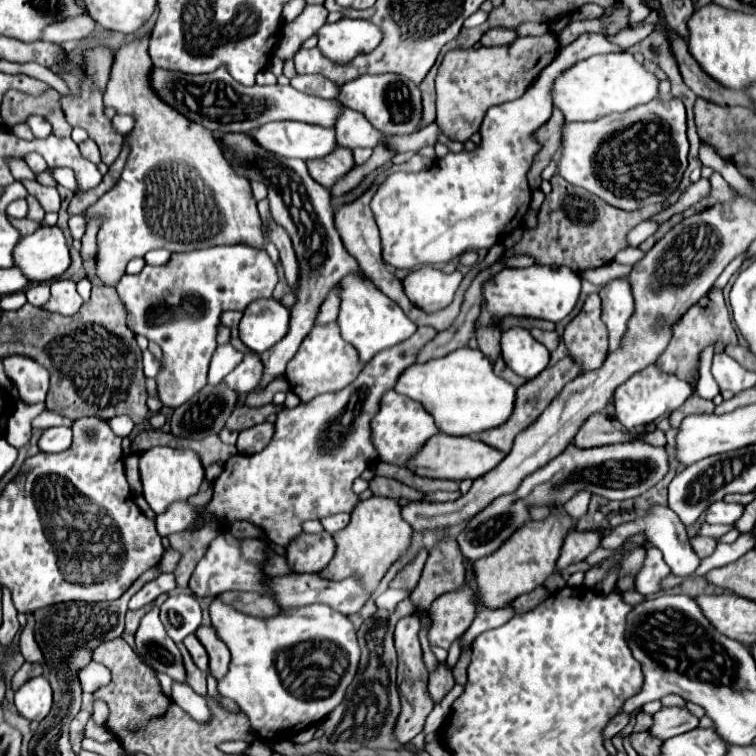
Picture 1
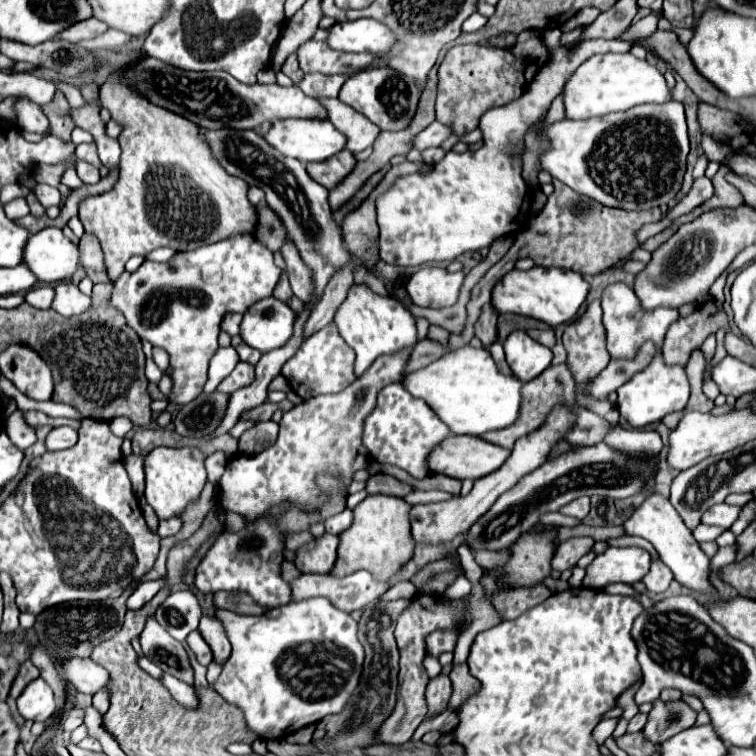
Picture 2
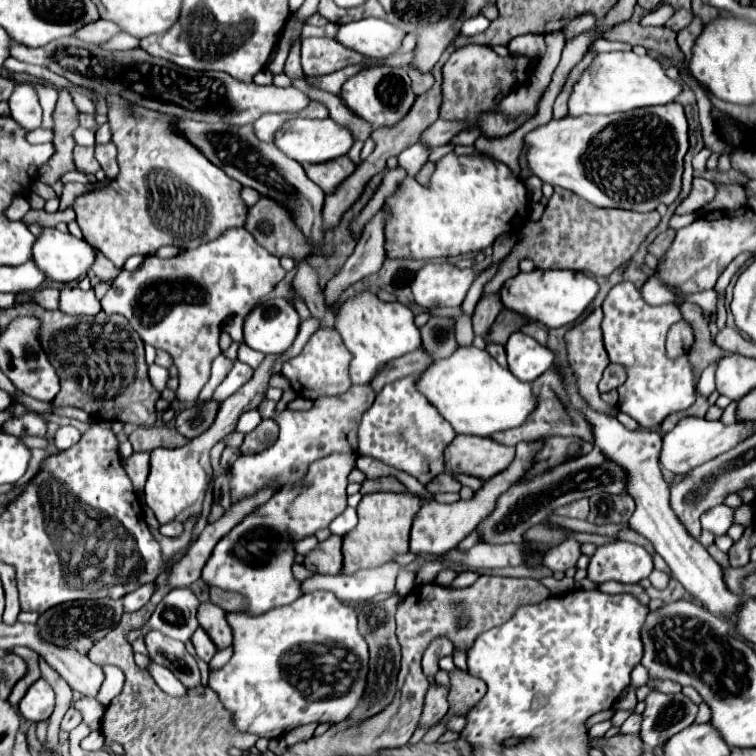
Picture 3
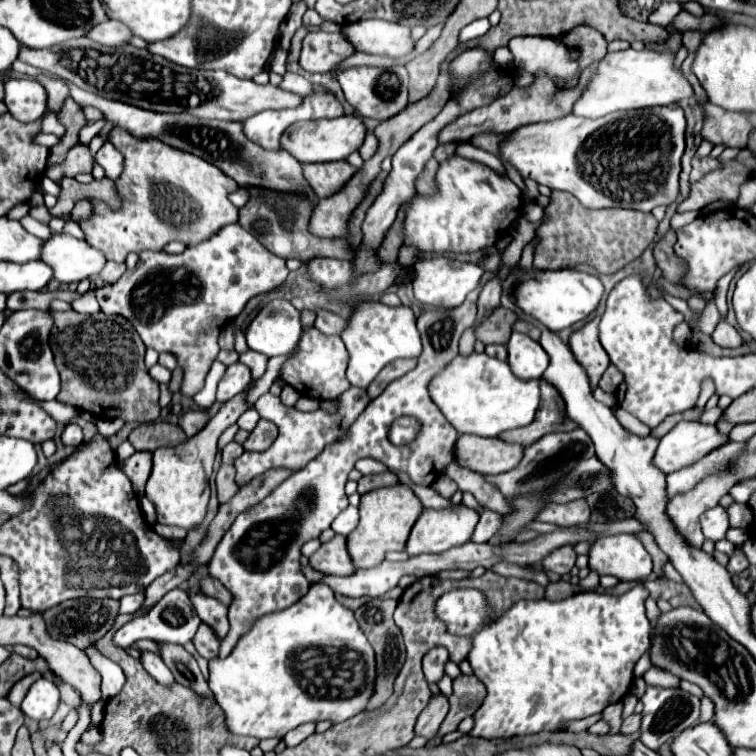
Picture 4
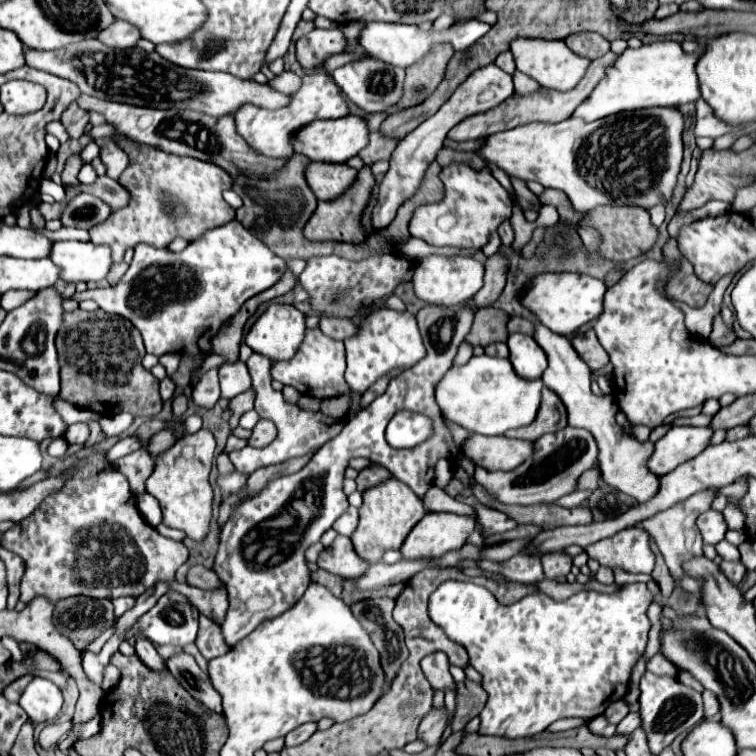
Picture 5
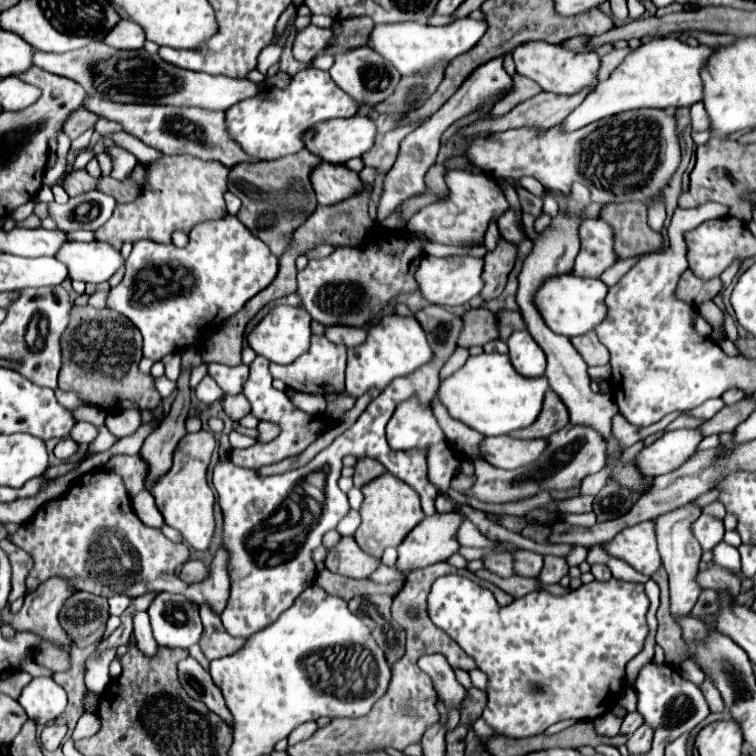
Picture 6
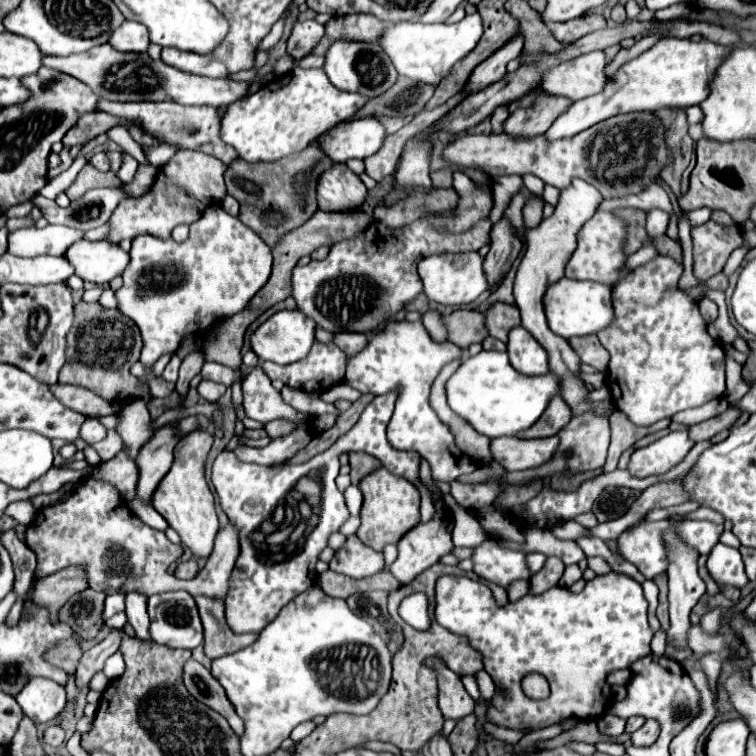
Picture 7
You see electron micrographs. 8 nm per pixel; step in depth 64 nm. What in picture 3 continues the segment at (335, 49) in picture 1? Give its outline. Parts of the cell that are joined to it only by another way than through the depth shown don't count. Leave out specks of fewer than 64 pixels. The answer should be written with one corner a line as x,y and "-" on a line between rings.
362,18
358,22
340,24
336,32
336,40
346,48
354,48
356,52
370,58
386,58
396,48
406,34
394,24
380,18

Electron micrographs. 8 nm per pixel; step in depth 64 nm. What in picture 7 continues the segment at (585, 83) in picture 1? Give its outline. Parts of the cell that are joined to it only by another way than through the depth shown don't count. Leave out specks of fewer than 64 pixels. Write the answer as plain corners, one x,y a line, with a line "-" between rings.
660,38
652,48
642,52
640,56
626,62
604,86
604,90
596,96
588,96
584,100
578,100
568,112
564,112
552,128
546,132
546,136
552,138
566,138
574,136
576,132
582,132
596,122
608,120
616,114
626,112
656,112
660,108
688,108
694,104
700,104
708,96
708,82
712,80
716,68
720,66
722,58
732,48
714,44
710,40
682,40
682,38

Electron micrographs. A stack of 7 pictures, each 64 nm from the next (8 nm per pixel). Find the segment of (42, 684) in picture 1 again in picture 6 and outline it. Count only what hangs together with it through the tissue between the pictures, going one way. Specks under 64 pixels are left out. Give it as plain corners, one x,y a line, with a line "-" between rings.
32,678
18,698
28,718
36,724
56,720
66,708
66,692
52,678

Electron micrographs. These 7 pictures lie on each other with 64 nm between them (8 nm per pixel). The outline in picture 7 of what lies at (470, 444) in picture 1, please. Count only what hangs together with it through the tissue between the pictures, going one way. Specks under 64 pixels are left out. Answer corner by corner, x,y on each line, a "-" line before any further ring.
492,438
490,454
492,458
508,472
536,468
542,462
552,458
552,452
558,448
558,438
540,438
540,440
520,440
520,438

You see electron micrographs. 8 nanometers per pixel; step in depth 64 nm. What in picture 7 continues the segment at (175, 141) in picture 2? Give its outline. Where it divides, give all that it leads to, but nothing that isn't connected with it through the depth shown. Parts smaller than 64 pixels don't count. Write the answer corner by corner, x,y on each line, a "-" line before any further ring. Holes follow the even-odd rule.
182,150
174,154
164,166
160,166
152,188
136,198
136,200
122,200
114,214
108,220
110,232
106,236
108,242
120,244
120,240
128,238
134,240
140,234
152,234
156,238
170,238
170,232
178,224
192,224
196,222
206,208
210,208
216,202
222,202
226,196
224,186
224,172
228,166
224,166
214,156
206,156
202,152
-
202,166
202,174
200,174

